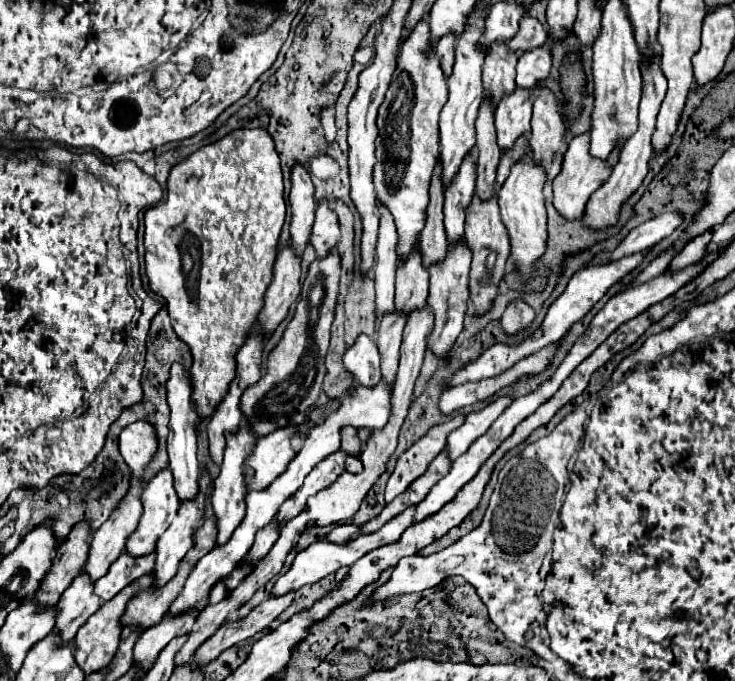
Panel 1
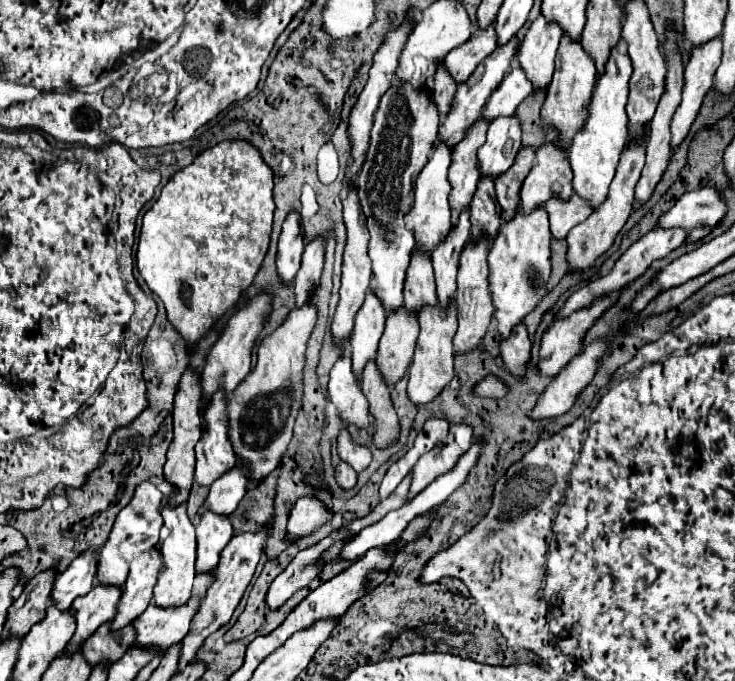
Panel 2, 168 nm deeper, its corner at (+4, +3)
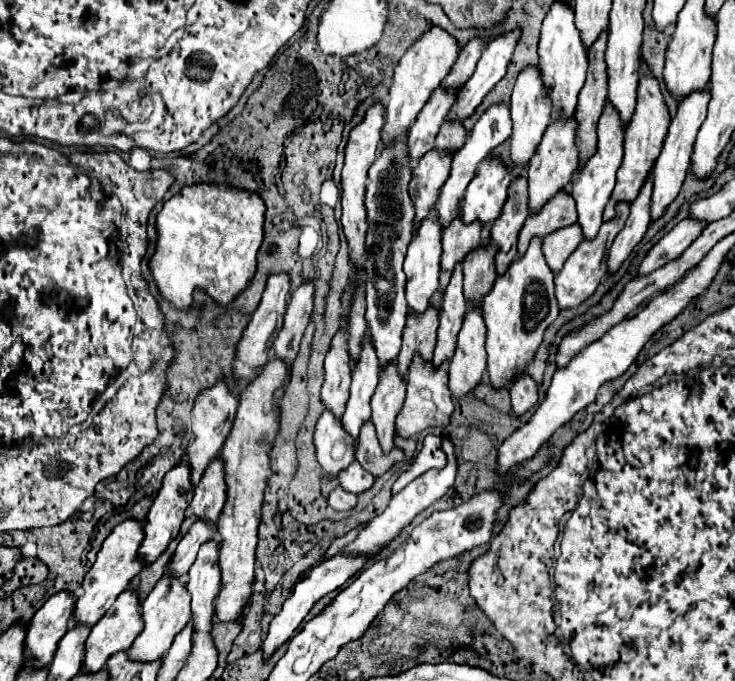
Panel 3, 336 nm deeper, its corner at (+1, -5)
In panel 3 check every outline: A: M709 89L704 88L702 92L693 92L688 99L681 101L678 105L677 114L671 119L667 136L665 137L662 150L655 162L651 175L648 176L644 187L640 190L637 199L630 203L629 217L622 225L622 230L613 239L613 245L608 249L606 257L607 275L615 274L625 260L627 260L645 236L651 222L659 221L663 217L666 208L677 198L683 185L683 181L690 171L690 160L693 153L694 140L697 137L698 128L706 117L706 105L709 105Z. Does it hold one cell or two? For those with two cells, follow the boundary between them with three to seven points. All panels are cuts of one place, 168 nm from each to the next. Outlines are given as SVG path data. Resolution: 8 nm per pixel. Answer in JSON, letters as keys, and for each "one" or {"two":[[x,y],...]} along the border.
{"A":{"two":[[651,174],[652,190],[648,208],[650,222]]}}

